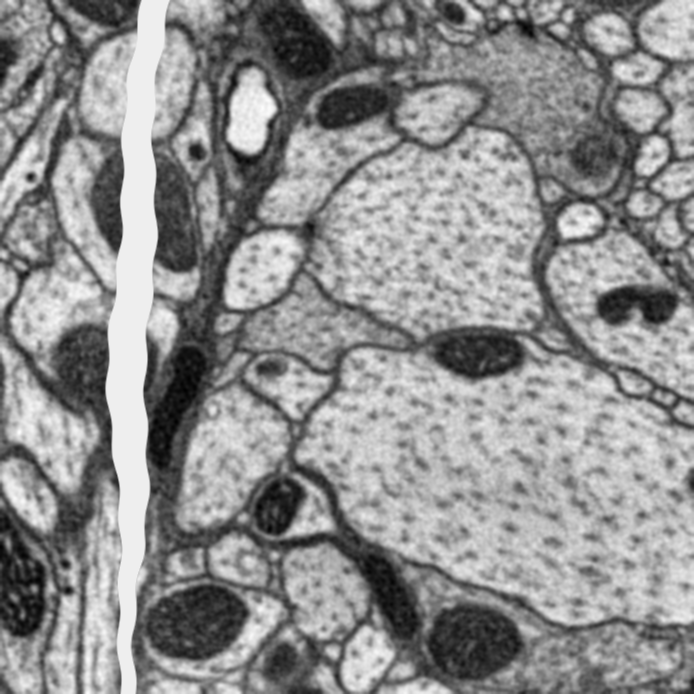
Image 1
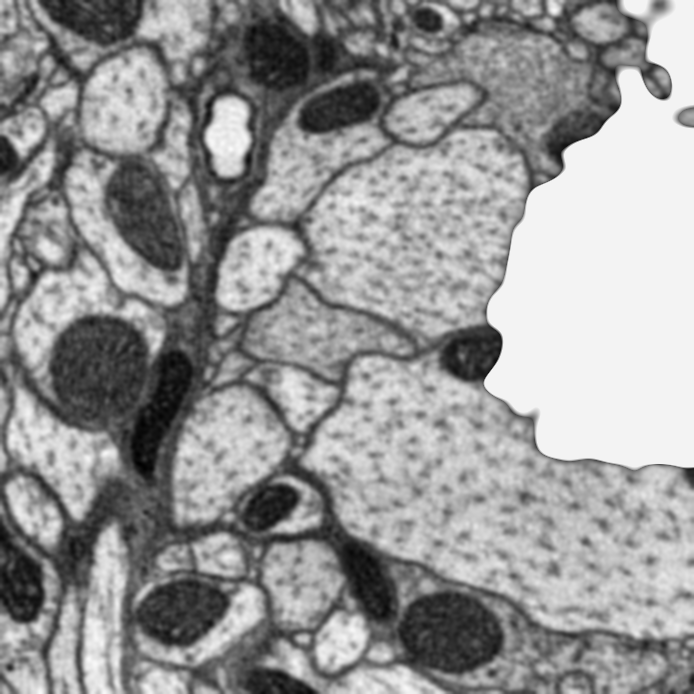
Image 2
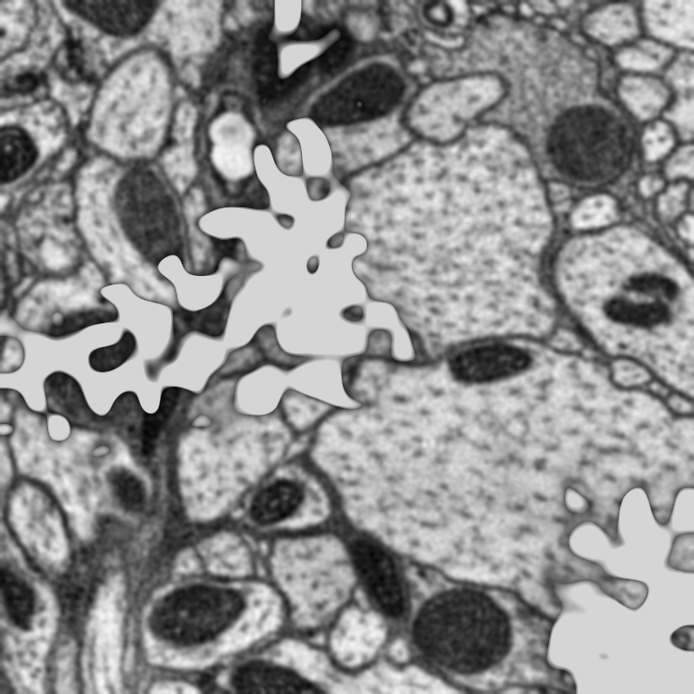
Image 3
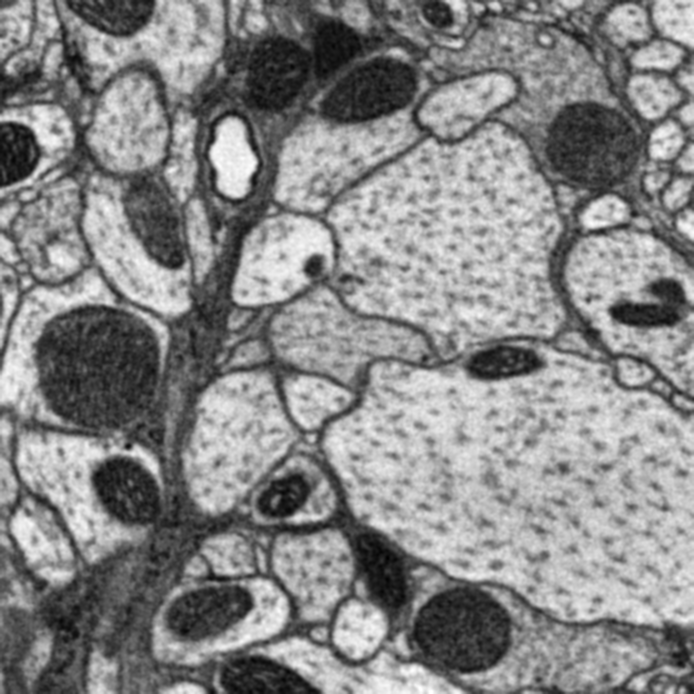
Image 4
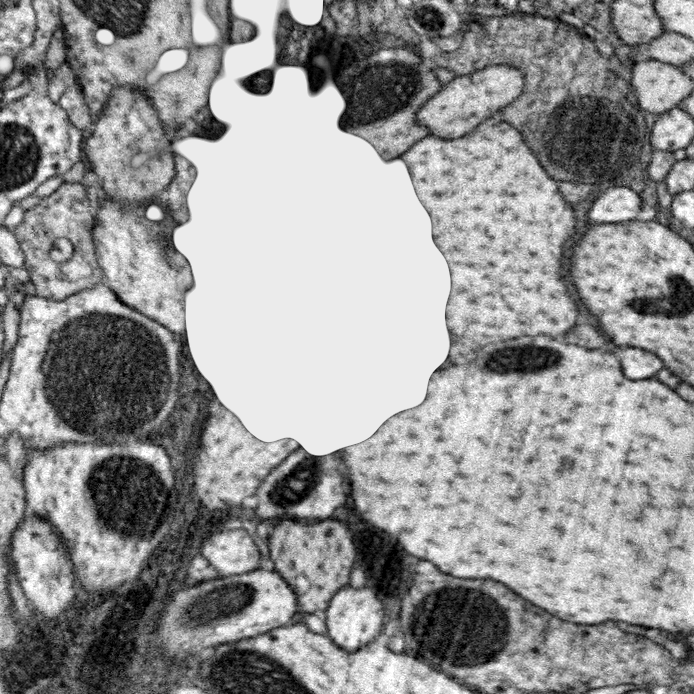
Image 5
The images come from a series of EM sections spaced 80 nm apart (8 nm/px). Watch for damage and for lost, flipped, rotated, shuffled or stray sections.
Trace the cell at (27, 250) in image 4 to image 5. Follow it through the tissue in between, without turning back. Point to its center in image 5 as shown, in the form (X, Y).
(66, 214)

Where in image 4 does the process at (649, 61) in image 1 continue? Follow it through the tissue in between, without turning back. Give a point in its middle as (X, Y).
(660, 55)

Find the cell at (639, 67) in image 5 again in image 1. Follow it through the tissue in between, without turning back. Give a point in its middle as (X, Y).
(639, 110)

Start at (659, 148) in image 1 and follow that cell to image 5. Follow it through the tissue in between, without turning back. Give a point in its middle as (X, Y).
(672, 131)

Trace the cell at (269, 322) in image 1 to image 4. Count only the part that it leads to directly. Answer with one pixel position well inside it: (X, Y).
(315, 333)

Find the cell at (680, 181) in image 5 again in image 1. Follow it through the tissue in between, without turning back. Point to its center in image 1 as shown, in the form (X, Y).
(668, 233)

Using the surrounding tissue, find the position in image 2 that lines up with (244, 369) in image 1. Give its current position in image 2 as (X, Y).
(234, 377)

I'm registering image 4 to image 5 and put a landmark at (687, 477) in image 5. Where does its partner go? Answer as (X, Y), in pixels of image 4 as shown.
(683, 481)

